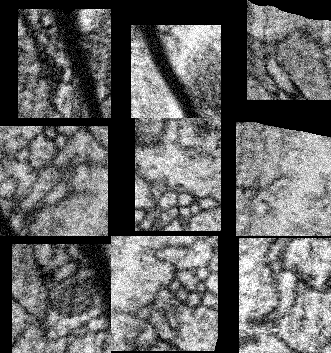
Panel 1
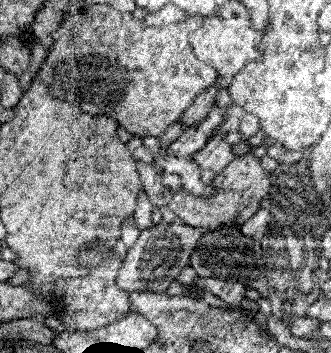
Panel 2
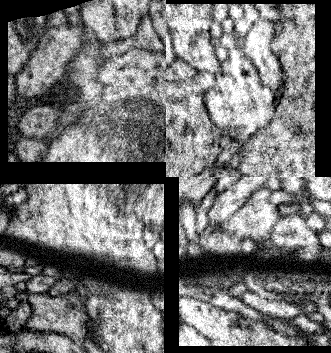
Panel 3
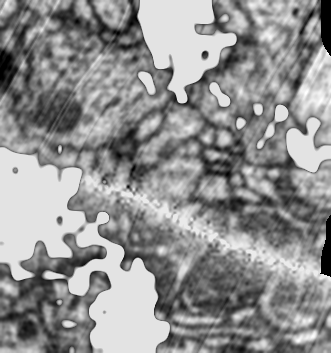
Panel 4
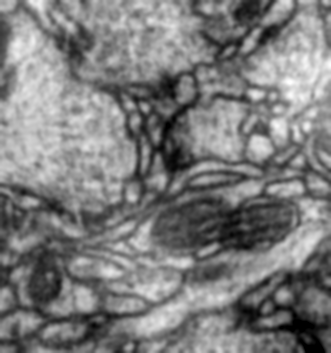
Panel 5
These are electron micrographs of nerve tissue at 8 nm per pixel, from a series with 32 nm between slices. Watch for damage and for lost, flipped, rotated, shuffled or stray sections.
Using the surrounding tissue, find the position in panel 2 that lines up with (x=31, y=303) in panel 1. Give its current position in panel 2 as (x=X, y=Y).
(x=149, y=310)

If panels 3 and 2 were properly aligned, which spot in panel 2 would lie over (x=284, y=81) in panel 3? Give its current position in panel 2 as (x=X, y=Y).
(x=277, y=25)

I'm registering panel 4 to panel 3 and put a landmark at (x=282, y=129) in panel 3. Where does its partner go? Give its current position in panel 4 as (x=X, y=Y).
(x=242, y=76)

